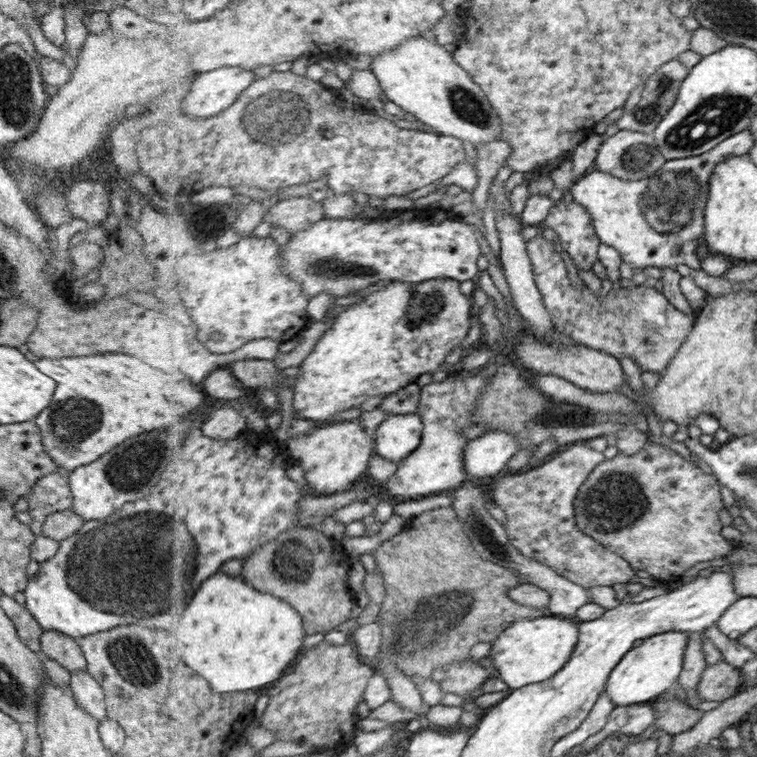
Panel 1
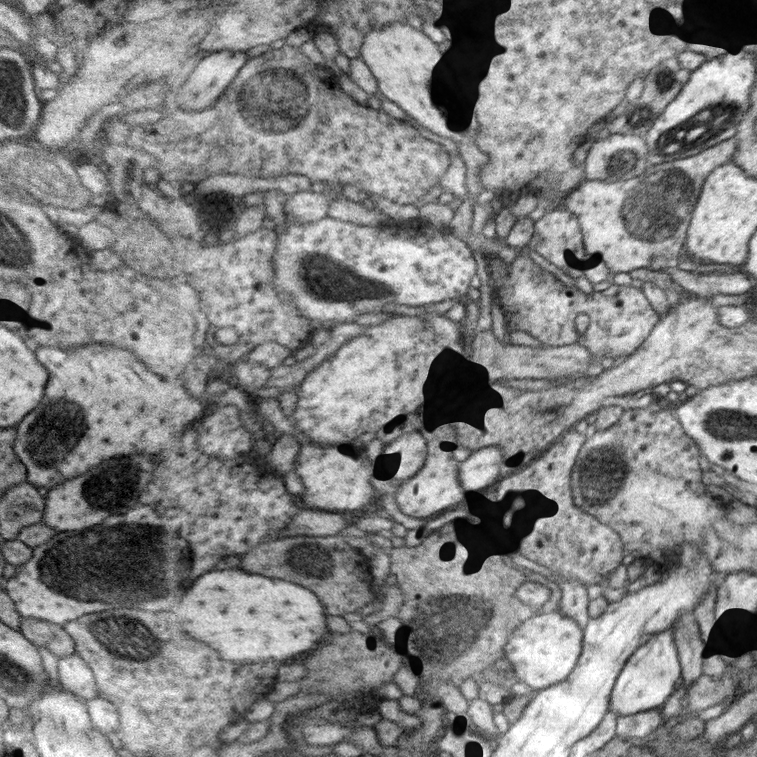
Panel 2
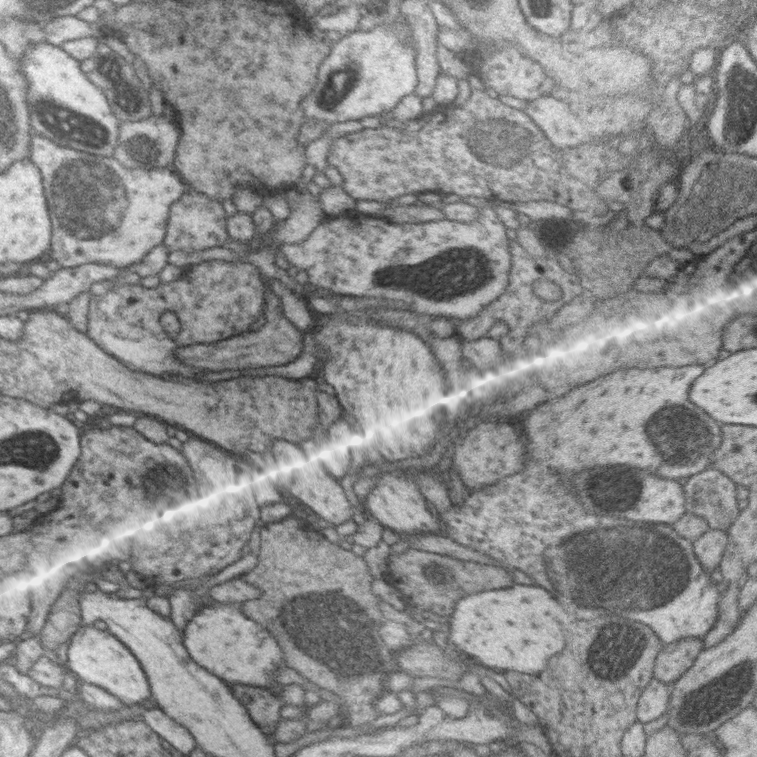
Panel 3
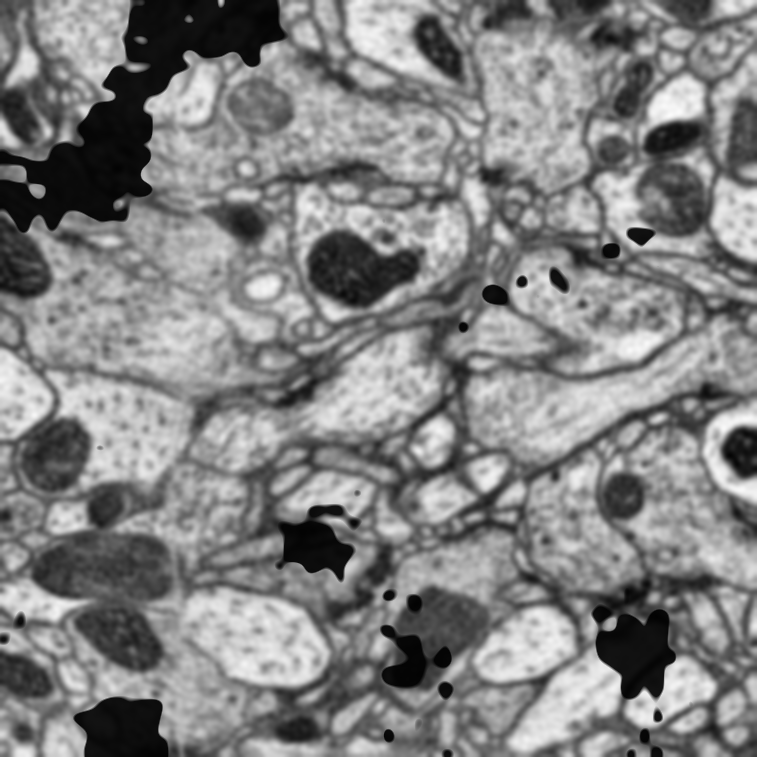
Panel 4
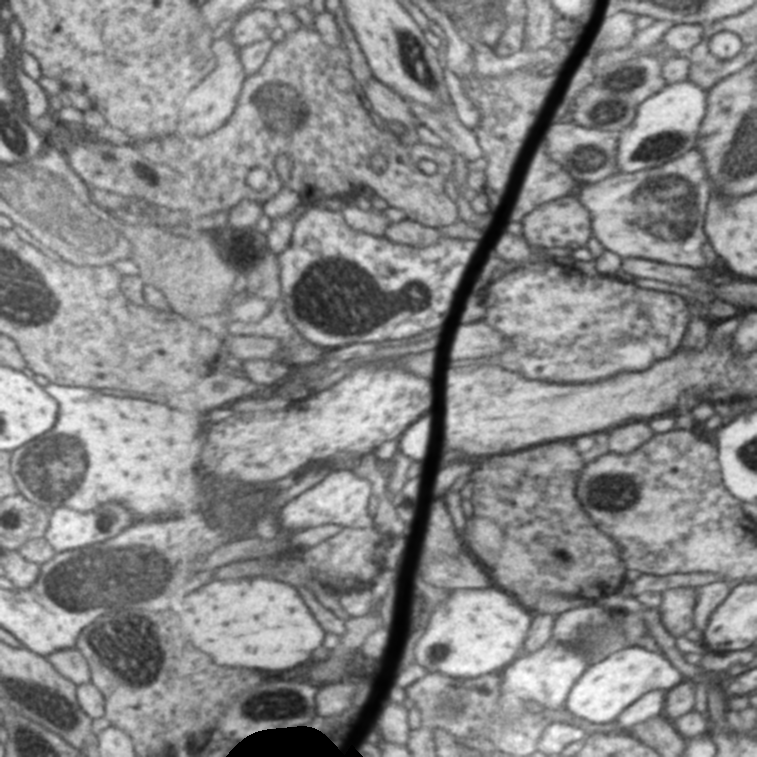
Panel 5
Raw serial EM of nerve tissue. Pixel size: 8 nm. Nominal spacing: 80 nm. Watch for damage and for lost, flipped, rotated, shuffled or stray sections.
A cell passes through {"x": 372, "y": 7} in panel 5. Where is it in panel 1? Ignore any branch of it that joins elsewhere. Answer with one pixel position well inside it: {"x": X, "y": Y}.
{"x": 421, "y": 78}

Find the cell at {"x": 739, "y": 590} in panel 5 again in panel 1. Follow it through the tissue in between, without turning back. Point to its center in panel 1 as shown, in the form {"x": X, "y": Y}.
{"x": 749, "y": 613}

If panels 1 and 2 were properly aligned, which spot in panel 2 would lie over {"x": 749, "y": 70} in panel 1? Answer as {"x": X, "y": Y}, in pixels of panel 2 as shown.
{"x": 751, "y": 72}

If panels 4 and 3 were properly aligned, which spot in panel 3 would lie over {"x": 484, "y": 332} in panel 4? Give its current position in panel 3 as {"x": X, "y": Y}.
{"x": 291, "y": 342}

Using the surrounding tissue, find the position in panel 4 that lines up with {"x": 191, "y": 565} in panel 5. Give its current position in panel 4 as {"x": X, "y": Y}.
{"x": 182, "y": 565}

